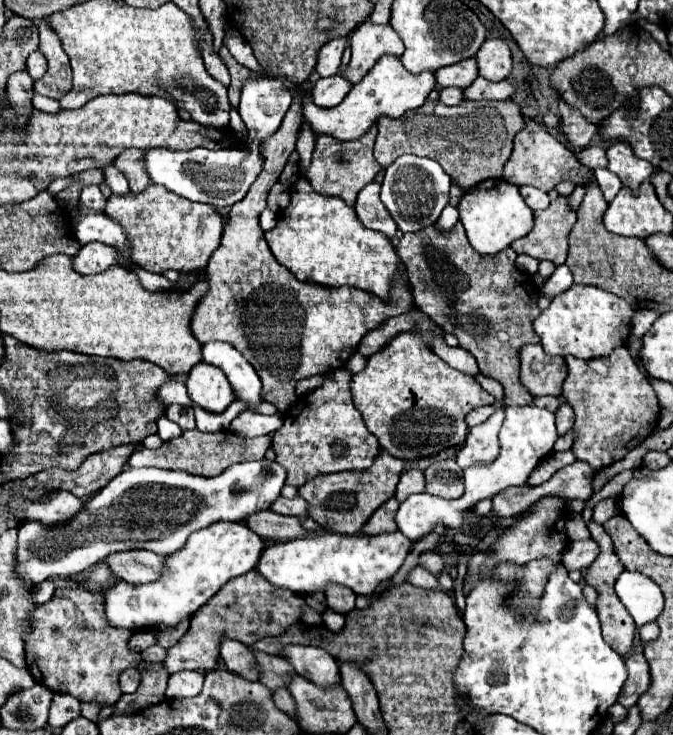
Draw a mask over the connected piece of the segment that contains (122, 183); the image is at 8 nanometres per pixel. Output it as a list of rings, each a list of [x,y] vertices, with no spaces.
[[[107,165],[103,169],[105,173],[105,183],[111,187],[113,195],[127,195],[129,193],[129,183],[121,171],[117,171],[113,165]]]

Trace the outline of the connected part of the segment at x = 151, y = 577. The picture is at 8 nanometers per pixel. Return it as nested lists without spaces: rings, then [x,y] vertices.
[[[121,551],[111,553],[107,557],[109,567],[113,573],[117,573],[123,581],[133,585],[145,585],[159,581],[163,569],[165,569],[165,557],[151,553],[151,551]]]

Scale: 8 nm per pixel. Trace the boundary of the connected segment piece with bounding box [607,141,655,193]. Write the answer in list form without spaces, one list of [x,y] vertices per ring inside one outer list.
[[[617,141],[613,143],[609,149],[607,149],[607,159],[609,159],[609,165],[607,169],[617,173],[621,183],[625,187],[629,187],[633,193],[639,191],[639,185],[643,181],[647,181],[653,173],[655,173],[655,167],[645,161],[645,159],[639,159],[631,145],[625,143],[625,141]]]

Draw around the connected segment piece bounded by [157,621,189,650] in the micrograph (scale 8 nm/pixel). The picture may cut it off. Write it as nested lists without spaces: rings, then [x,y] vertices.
[[[185,621],[183,625],[177,625],[175,629],[157,629],[161,633],[157,633],[157,643],[163,645],[166,650],[173,647],[189,629],[189,623]]]

